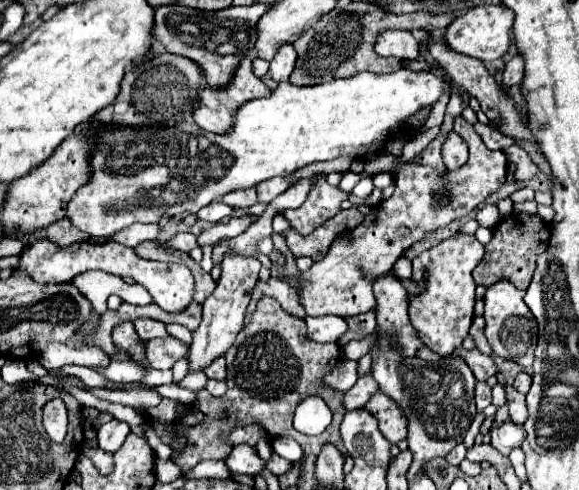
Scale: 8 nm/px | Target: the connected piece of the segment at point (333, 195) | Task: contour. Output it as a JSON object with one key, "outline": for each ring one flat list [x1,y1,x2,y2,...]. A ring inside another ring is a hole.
{"outline":[[316,175,314,179,316,185,310,191,306,203,298,209,284,211,284,217,290,221,290,225,302,235,310,235,318,225,334,217,340,211,340,203,348,199,348,193,328,185,324,175]]}

